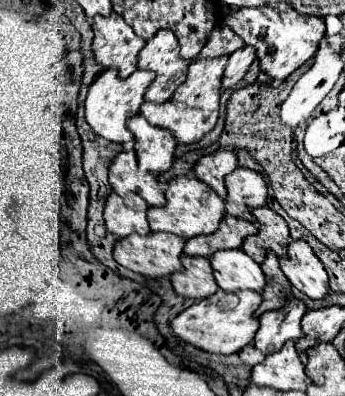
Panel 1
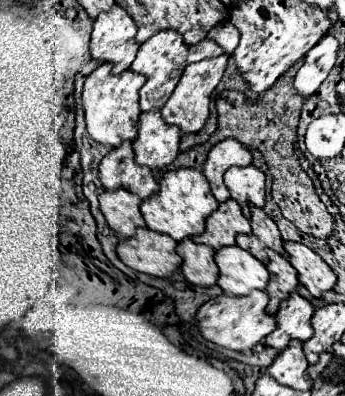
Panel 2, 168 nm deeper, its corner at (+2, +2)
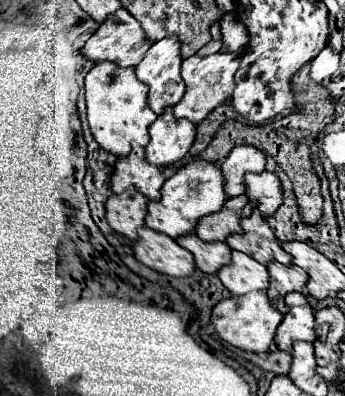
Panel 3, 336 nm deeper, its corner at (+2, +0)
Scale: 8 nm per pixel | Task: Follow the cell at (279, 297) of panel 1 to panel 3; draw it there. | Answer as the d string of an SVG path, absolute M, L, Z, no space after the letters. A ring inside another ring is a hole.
M270 262L268 272L270 272L268 300L274 308L280 308L280 302L288 292L302 292L302 288L308 282L308 274L294 264L284 266L280 262Z

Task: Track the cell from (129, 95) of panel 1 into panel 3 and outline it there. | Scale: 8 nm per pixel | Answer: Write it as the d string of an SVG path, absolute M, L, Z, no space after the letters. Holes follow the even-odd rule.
M98 62L86 74L84 88L90 132L106 152L126 156L132 142L138 142L140 146L148 144L148 126L154 122L156 114L146 104L148 88L136 78L134 68L118 68L114 62Z

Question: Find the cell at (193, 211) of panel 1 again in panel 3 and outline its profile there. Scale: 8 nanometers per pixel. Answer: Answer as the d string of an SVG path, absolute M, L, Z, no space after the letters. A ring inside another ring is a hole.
M196 160L186 166L182 166L172 178L168 178L162 186L162 198L158 202L148 202L148 214L146 214L146 226L164 232L170 238L180 238L184 234L192 234L198 220L202 216L214 214L222 208L226 196L224 196L224 178L218 168L218 164Z

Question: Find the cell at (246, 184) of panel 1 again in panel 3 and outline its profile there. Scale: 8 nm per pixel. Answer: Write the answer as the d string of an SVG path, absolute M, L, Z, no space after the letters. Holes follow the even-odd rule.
M266 170L260 174L246 174L244 182L246 182L244 194L248 196L248 204L244 206L242 214L248 216L256 208L264 218L272 216L282 204L282 188L276 174Z

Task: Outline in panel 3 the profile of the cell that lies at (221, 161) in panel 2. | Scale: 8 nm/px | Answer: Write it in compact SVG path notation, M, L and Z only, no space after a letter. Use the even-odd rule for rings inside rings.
M234 146L226 160L220 164L220 170L224 174L226 198L244 194L244 174L262 172L264 164L266 164L264 152L256 150L254 146Z

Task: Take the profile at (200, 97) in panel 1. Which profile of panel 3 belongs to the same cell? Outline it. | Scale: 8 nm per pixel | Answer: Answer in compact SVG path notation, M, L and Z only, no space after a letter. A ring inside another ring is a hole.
M216 52L206 58L200 56L186 58L182 62L182 80L186 84L186 92L182 100L172 108L174 118L186 118L192 124L200 124L218 104L222 104L226 98L232 96L234 72L238 70L238 64L240 64L240 54L232 52Z

